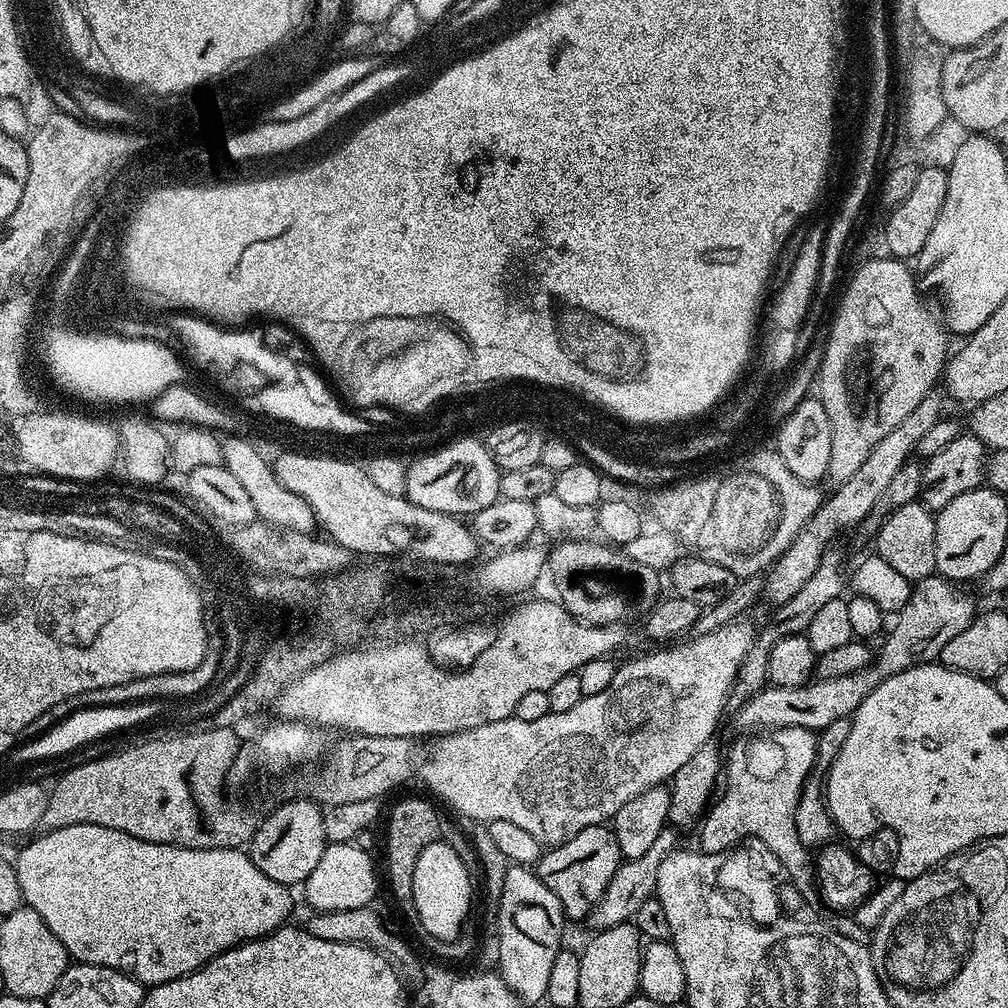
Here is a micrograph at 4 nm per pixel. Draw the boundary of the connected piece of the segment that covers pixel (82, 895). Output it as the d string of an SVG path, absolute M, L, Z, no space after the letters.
M83 824L82 826L66 826L62 830L54 830L53 832L44 832L43 834L37 835L26 848L20 852L20 857L15 857L14 863L16 866L16 873L18 874L18 882L20 883L20 895L23 903L43 918L46 922L46 926L50 926L50 930L54 930L54 934L62 942L62 946L66 946L69 957L73 961L82 964L97 964L103 968L112 968L116 972L124 972L127 976L137 980L139 984L145 986L155 986L157 984L165 984L170 982L174 978L182 978L186 974L190 974L194 970L198 970L208 961L212 960L216 956L221 956L226 950L231 948L237 948L240 944L245 944L247 940L261 940L263 936L268 936L278 928L283 928L289 923L288 915L292 912L292 896L290 893L289 885L279 884L274 882L274 878L266 878L266 874L262 874L262 870L258 870L258 866L254 866L251 855L247 851L239 848L179 848L173 844L155 844L154 842L146 842L145 840L139 840L134 838L130 834L126 834L122 830L110 830L106 826L90 826L89 824Z

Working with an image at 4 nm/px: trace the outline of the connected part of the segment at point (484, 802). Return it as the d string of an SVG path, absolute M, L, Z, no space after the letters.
M733 622L722 625L713 633L701 636L693 635L688 638L692 640L685 639L683 642L676 642L671 646L662 646L659 647L662 649L658 652L650 652L646 656L640 656L637 660L630 661L629 664L621 663L614 674L614 682L610 682L610 686L606 686L606 690L602 690L602 694L590 694L582 697L578 706L572 707L571 710L548 712L546 718L538 718L535 722L522 722L515 718L509 718L490 722L486 726L468 728L464 732L449 732L447 736L441 736L433 743L436 745L433 746L428 761L421 768L419 765L418 776L420 772L425 786L433 792L431 795L437 801L445 800L454 811L461 812L461 817L481 822L489 820L514 822L514 826L519 826L521 830L526 830L534 838L538 838L538 842L542 846L555 846L566 842L570 838L574 838L574 834L578 834L583 828L589 828L592 824L603 825L605 822L611 821L616 812L622 810L622 806L626 806L626 802L635 800L641 792L671 781L678 766L683 766L703 744L709 743L711 735L716 730L716 723L719 722L720 715L724 712L724 703L726 705L729 703L732 684L742 666L744 655L755 644L758 635L755 627L752 629L750 625L742 623Z

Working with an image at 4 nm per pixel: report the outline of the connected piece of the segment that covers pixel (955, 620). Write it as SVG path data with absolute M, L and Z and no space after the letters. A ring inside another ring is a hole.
M933 574L915 581L910 594L910 602L902 606L900 612L895 613L893 622L887 629L883 637L884 645L880 652L875 653L874 663L865 668L862 672L848 674L842 678L826 678L825 680L816 678L806 684L799 684L796 688L777 688L775 686L765 686L756 692L748 701L739 705L736 711L736 724L740 728L756 728L752 730L771 730L773 728L785 728L786 726L798 726L799 728L828 728L835 720L851 717L852 713L862 706L862 702L878 685L886 678L890 678L899 672L905 672L907 668L916 668L919 664L933 663L939 657L940 651L950 642L950 638L958 638L966 626L970 626L972 617L977 615L978 607L964 592L959 592L957 585L951 580L945 580L939 574Z

